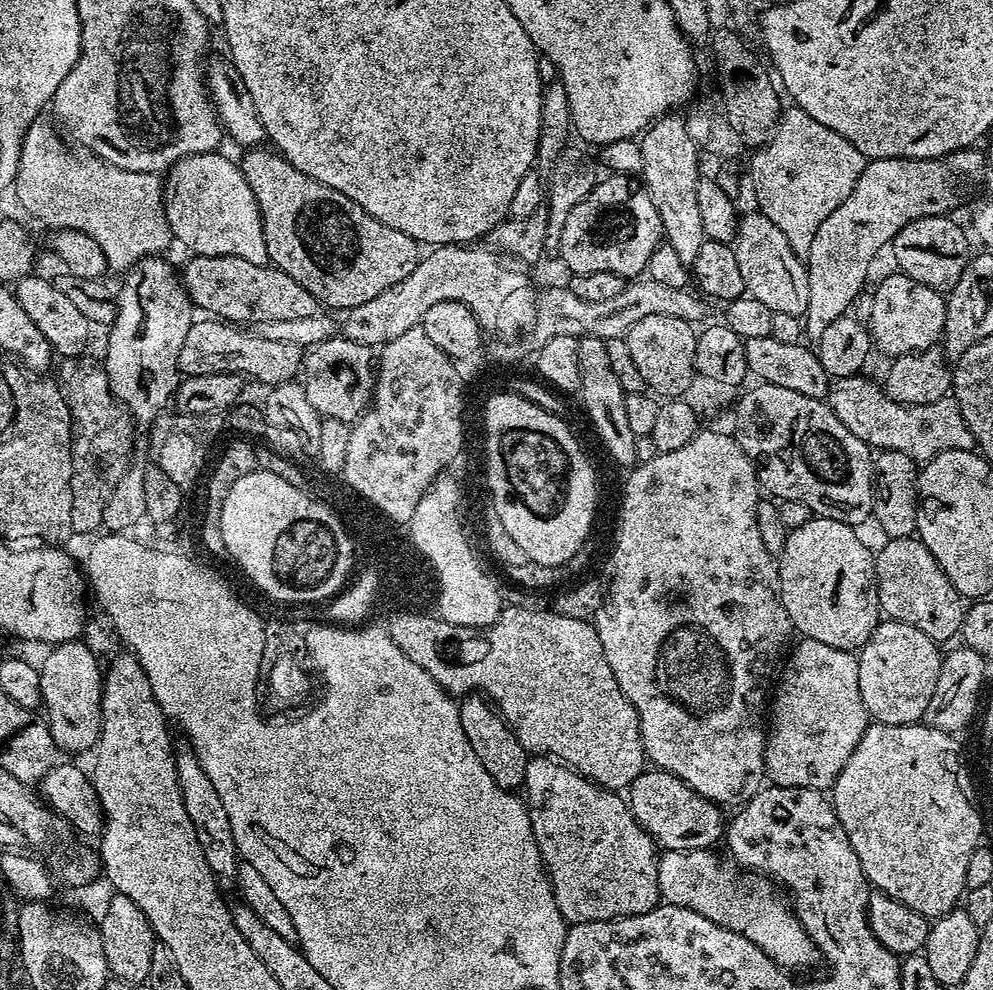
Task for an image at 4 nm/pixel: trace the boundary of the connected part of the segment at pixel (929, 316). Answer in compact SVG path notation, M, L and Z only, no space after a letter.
M903 274L888 276L876 288L872 296L872 313L866 319L867 327L872 333L872 342L877 353L885 352L888 358L908 356L912 352L923 352L931 348L943 337L946 322L945 297L930 286L922 286L922 282L914 282L914 278Z

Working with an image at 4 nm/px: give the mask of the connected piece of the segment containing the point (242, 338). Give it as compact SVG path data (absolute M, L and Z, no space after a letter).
M219 318L204 319L208 320L197 319L190 326L186 342L182 342L182 350L178 354L179 369L185 377L234 374L249 381L252 379L275 386L291 381L295 377L292 375L301 371L302 350L298 346L290 342L270 342L268 338L241 330Z

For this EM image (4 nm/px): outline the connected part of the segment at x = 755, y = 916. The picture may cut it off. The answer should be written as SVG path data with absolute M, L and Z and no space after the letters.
M712 848L664 852L658 859L661 901L671 904L673 908L694 910L710 918L710 922L742 934L785 970L821 963L819 947L813 945L807 930L796 919L789 901L784 901L763 875L741 874L731 863L723 864L714 853Z

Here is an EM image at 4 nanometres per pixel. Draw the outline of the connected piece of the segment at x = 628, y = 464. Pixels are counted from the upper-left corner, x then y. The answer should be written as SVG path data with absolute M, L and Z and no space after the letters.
M582 336L578 339L578 366L580 367L580 390L578 399L596 431L598 439L604 443L604 448L621 464L625 470L631 469L637 463L634 442L636 435L630 430L630 422L626 419L625 392L610 367L610 357L606 354L604 341L597 336Z

